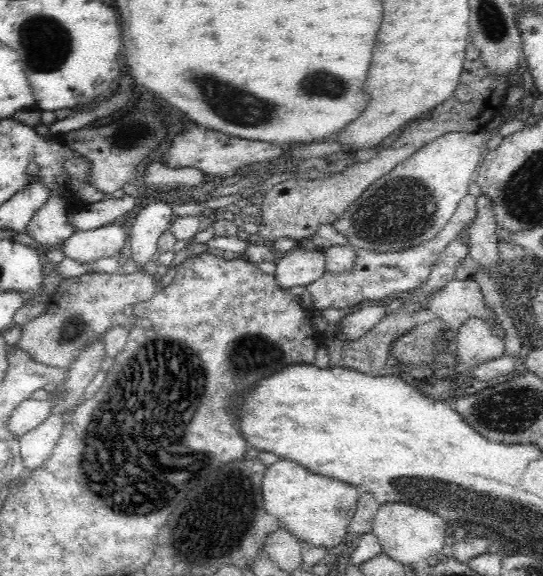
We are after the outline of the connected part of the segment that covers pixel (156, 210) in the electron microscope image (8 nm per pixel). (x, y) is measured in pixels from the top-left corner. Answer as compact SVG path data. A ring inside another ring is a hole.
M151 202L148 203L148 205L144 206L144 209L142 209L142 211L140 211L140 213L138 213L138 216L135 217L135 220L133 221L133 225L132 225L132 229L130 229L130 248L126 251L127 255L130 255L132 257L132 259L134 260L134 263L136 265L136 267L138 268L138 271L142 271L143 270L139 270L139 269L144 269L144 266L146 265L146 263L150 263L150 261L152 261L152 257L154 257L154 254L157 252L157 244L158 241L160 240L160 237L165 233L166 230L169 230L171 227L171 222L174 219L174 214L172 211L172 206L168 205L166 202Z

